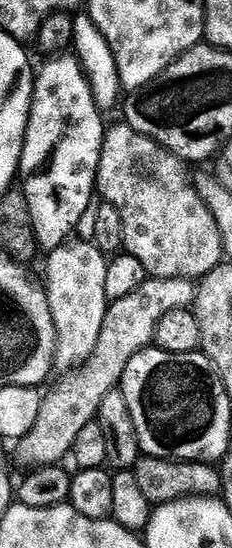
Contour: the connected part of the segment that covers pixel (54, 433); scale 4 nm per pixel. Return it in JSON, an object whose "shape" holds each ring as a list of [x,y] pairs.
{"shape":[[[148,277],[143,281],[143,284],[133,290],[131,294],[127,294],[121,299],[113,300],[107,309],[105,325],[102,327],[101,338],[98,339],[98,344],[95,347],[94,354],[89,359],[82,363],[77,369],[68,369],[61,378],[59,384],[51,392],[44,395],[41,406],[41,411],[37,416],[35,424],[41,424],[41,438],[47,440],[27,439],[18,448],[18,462],[25,466],[24,468],[32,467],[52,467],[58,465],[66,455],[74,449],[76,435],[80,433],[83,426],[87,425],[91,420],[98,417],[99,408],[106,394],[115,387],[120,385],[125,366],[139,352],[142,352],[146,347],[150,347],[156,339],[157,329],[160,322],[171,312],[177,309],[188,309],[194,305],[197,297],[196,283],[188,277],[179,277],[177,279],[161,279],[159,277]]]}

